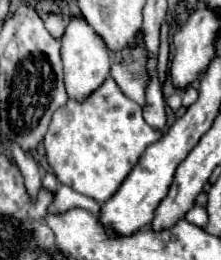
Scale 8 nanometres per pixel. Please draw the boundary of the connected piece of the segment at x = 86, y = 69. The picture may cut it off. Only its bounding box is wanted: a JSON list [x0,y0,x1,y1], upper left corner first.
[62,17,110,101]

